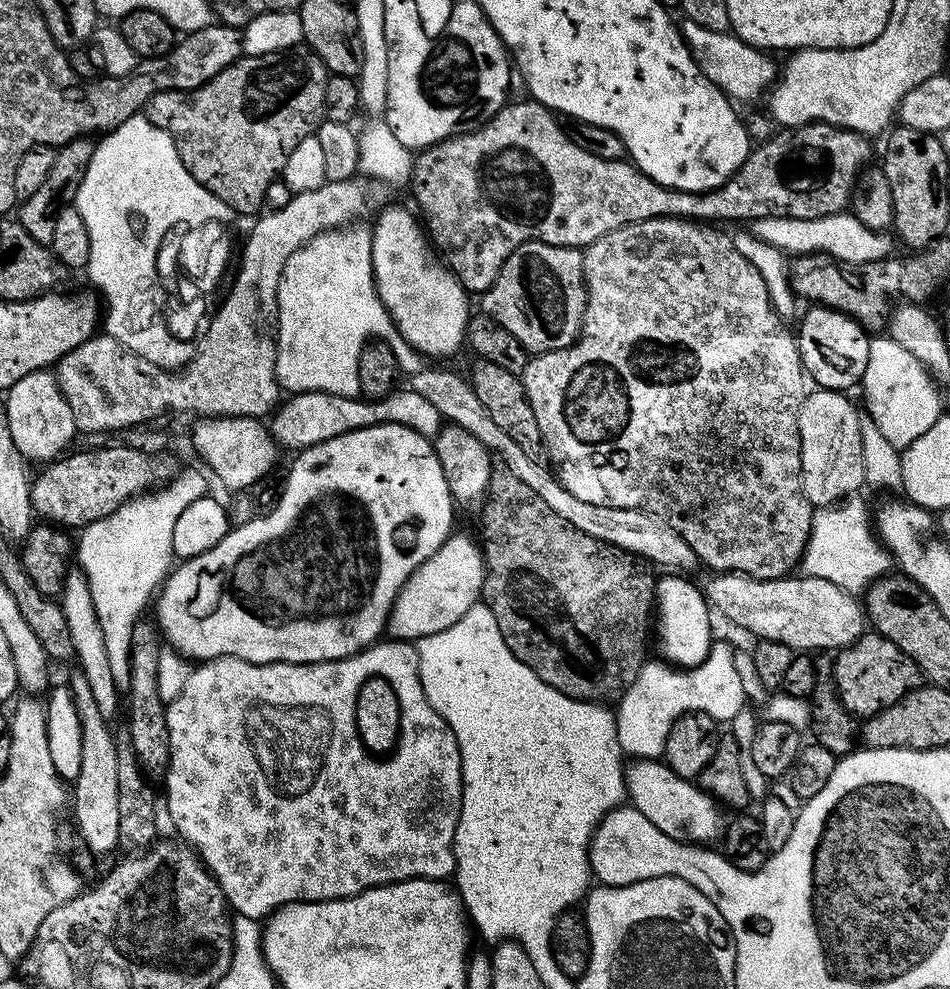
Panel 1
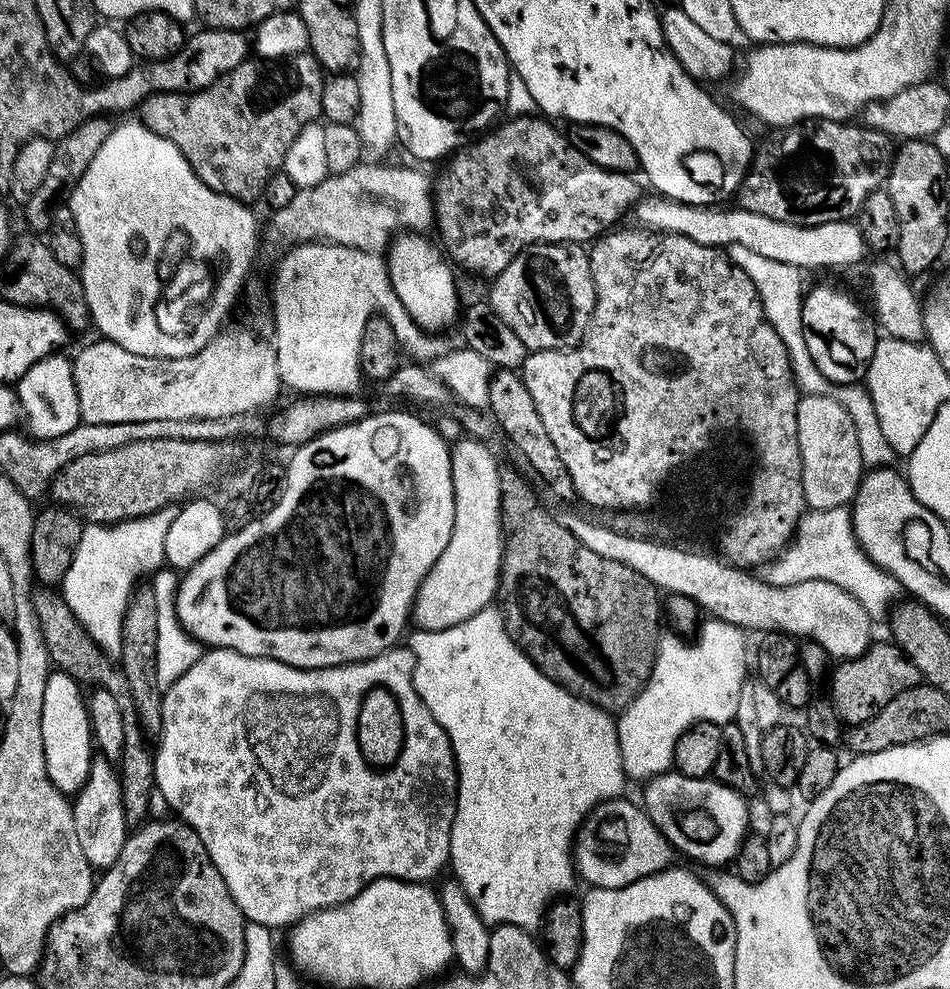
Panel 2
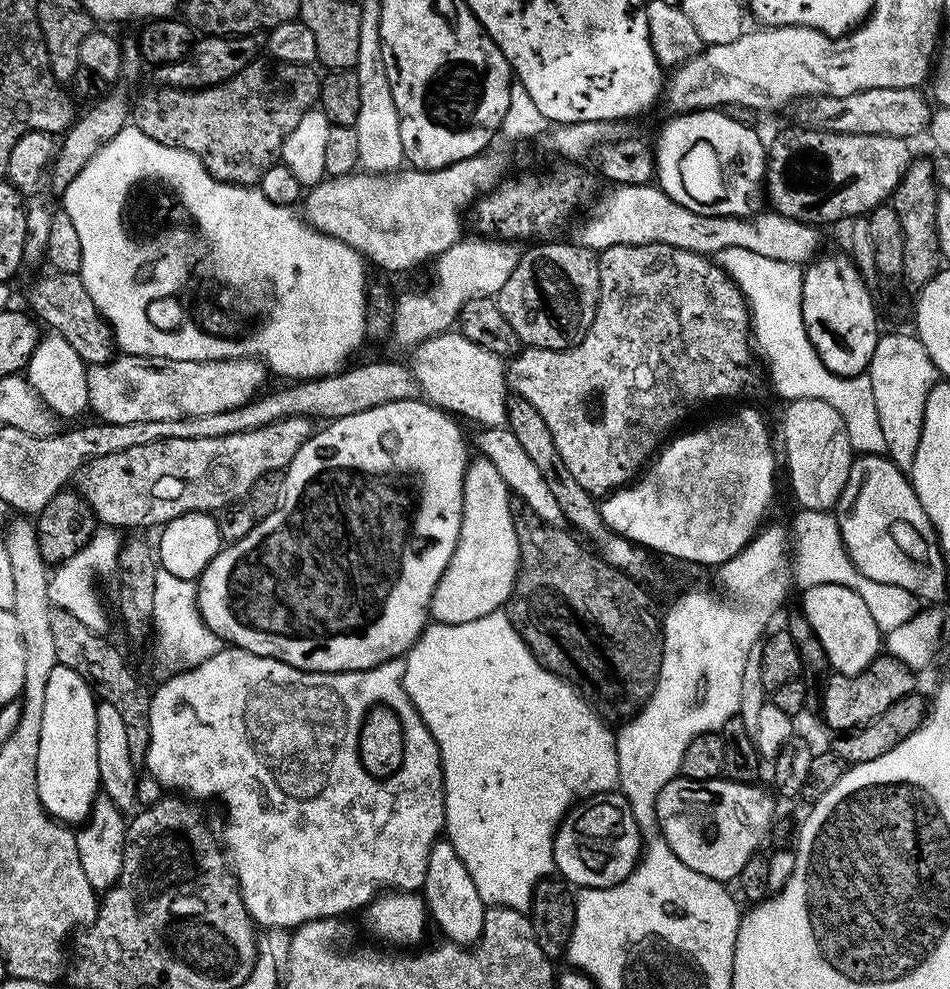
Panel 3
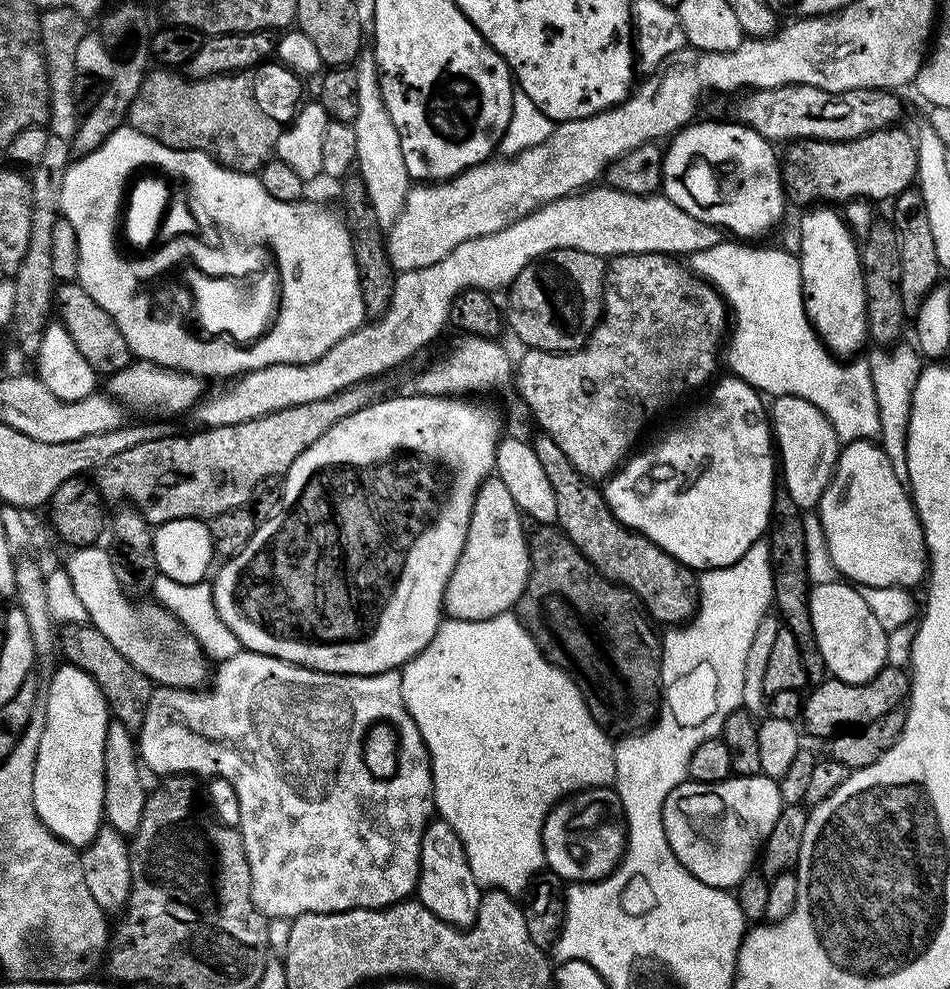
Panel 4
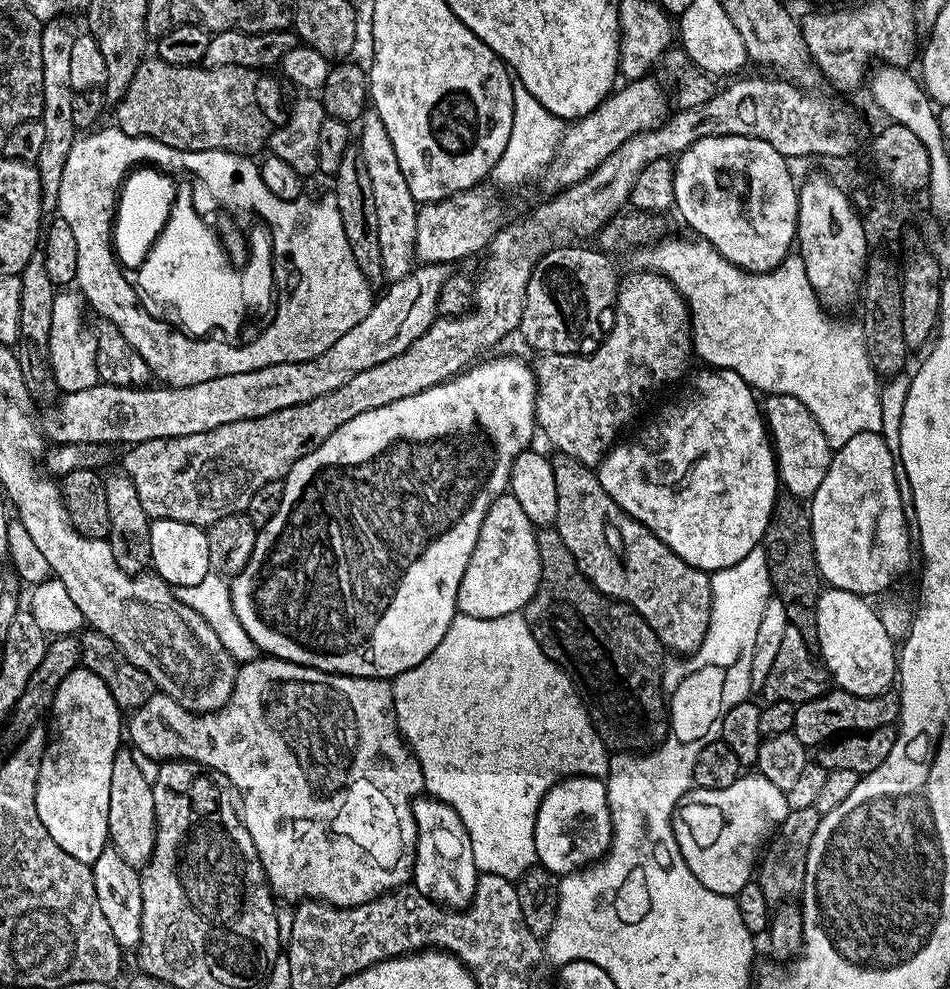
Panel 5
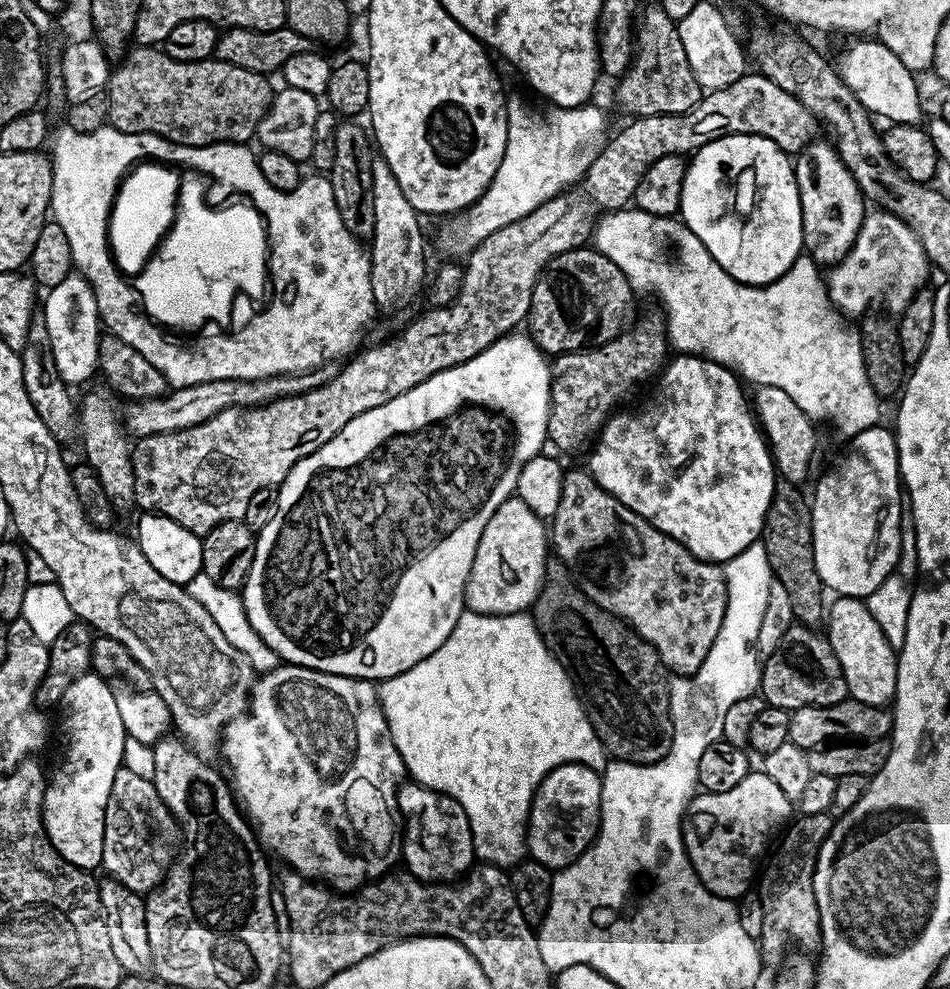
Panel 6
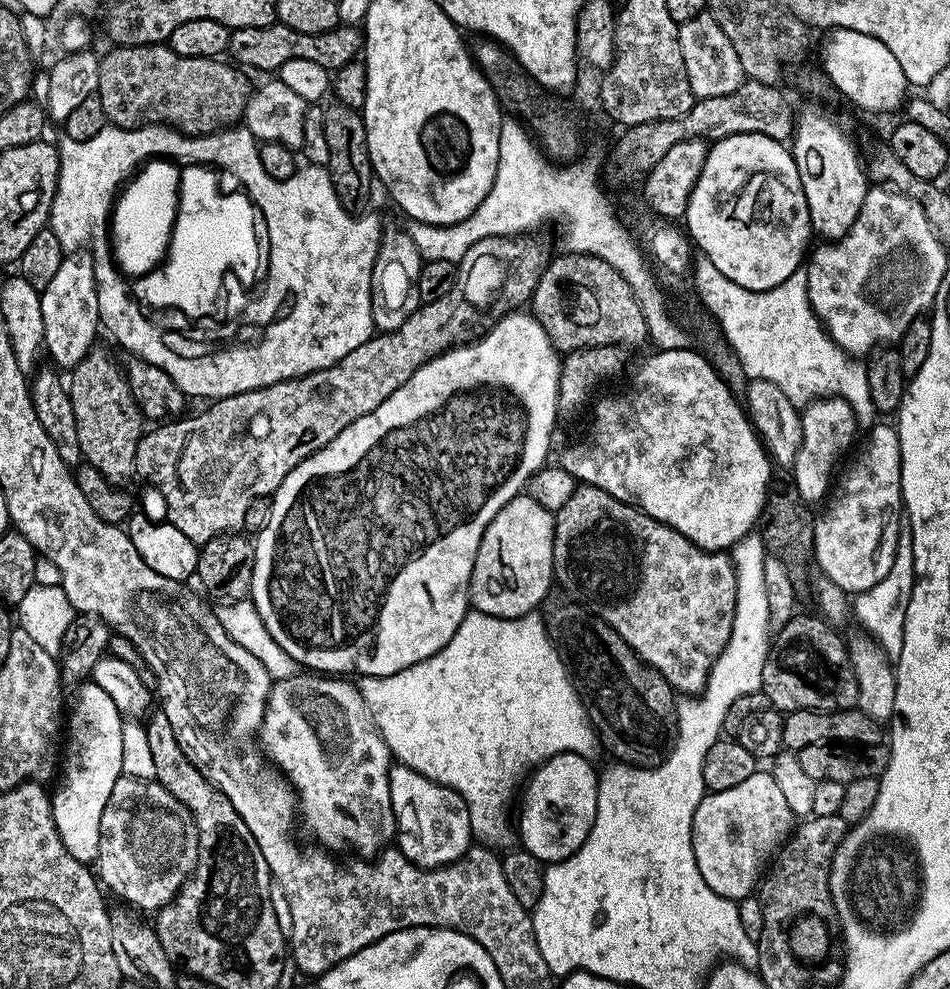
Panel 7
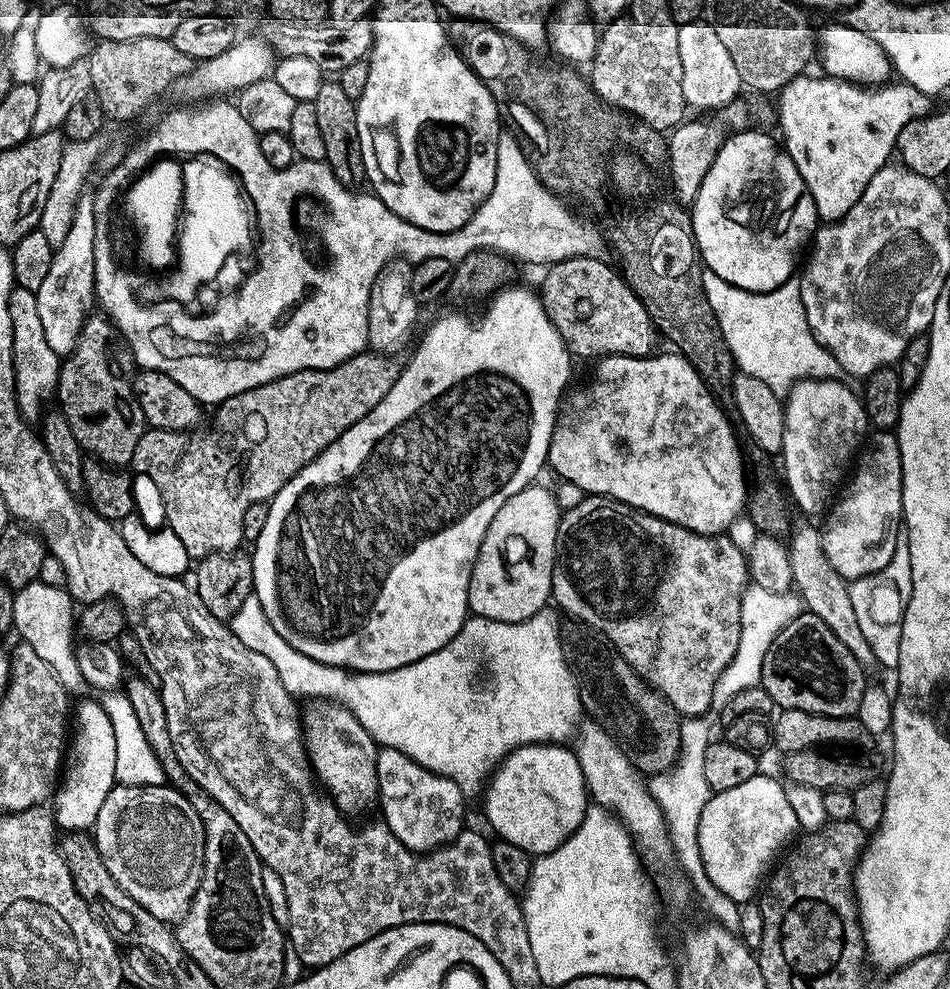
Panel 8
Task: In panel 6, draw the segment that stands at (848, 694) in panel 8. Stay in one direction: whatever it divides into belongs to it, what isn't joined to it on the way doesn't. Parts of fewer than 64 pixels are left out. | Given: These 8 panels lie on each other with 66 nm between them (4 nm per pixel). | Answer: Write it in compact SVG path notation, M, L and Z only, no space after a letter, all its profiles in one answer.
M797 623L789 626L774 654L763 661L758 692L771 707L789 710L806 706L832 706L849 699L844 671L838 658L834 658L827 635Z

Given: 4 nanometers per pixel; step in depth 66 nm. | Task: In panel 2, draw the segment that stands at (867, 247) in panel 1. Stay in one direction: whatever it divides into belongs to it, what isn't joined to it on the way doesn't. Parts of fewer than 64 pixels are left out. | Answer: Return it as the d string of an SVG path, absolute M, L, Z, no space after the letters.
M659 194L645 195L634 209L635 223L642 228L650 228L654 232L673 232L686 238L694 238L694 242L702 242L702 246L714 246L727 250L731 244L747 246L754 254L762 254L762 258L774 258L774 262L786 262L790 266L807 270L807 268L844 268L847 264L856 264L865 259L866 245L864 236L852 220L826 222L822 226L794 226L790 222L778 222L774 218L766 218L766 214L754 214L739 206L705 206L703 204L683 204L677 200L669 200Z

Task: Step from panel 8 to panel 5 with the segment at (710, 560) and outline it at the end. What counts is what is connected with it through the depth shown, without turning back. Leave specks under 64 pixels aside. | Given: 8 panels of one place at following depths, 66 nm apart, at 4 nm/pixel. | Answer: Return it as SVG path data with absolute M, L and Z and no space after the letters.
M556 452L551 457L554 470L554 490L556 491L556 518L554 527L556 532L566 542L566 550L574 554L574 562L578 570L595 588L612 600L619 600L621 604L628 604L635 612L642 614L642 618L658 634L665 649L672 654L691 654L698 651L703 639L706 638L707 627L711 618L711 580L709 573L701 568L690 566L666 542L662 542L642 522L630 518L602 490L599 475L589 465L578 462L578 458L570 458L566 454Z

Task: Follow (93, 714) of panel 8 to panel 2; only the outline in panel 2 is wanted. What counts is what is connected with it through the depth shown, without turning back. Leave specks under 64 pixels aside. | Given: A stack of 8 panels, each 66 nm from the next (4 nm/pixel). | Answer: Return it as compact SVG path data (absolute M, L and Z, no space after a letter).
M59 670L48 673L46 695L42 701L42 747L46 749L46 774L60 792L75 794L86 782L94 759L92 727L88 702L80 681Z

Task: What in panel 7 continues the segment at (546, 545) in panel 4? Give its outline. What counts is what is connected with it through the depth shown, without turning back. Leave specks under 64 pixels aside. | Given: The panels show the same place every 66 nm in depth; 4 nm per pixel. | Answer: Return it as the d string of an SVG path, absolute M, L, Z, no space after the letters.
M556 594L549 595L542 605L544 625L552 644L568 667L568 675L576 685L576 693L588 711L588 720L596 729L599 743L604 744L616 755L617 761L638 768L654 768L672 753L676 745L676 705L677 693L668 685L666 678L641 660L630 646L606 622L602 622L582 604L571 598L559 600Z

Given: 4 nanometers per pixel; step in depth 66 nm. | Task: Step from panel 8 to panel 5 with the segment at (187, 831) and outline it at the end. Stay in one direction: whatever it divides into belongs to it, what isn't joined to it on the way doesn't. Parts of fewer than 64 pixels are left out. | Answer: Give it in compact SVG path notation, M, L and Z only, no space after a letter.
M122 746L114 754L114 767L110 773L110 818L108 838L111 847L130 865L143 866L152 854L152 843L156 840L156 815L152 782L142 778L133 749Z

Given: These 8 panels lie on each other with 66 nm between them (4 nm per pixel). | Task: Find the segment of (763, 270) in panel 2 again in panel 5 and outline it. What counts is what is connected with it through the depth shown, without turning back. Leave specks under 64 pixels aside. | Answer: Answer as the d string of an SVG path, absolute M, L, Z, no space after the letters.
M672 236L669 240L660 240L657 244L652 244L649 248L644 248L637 254L635 267L640 270L661 272L683 294L688 302L688 311L692 321L693 353L697 357L701 356L705 365L713 368L734 370L757 393L786 394L790 398L798 398L798 402L802 402L802 406L806 406L806 410L810 410L810 414L814 414L818 426L826 434L828 445L833 450L846 446L846 442L850 442L850 438L854 438L854 434L862 434L863 432L881 433L882 407L879 405L879 400L882 384L876 375L876 371L872 369L868 347L864 341L863 327L859 323L847 324L844 320L835 320L832 317L835 315L826 314L824 305L820 303L819 298L816 296L814 286L810 286L810 278L806 278L806 266L799 254L789 254L781 264L777 265L776 268L771 268L769 272L745 272L737 264L730 263L708 240L691 239L679 240L678 237Z

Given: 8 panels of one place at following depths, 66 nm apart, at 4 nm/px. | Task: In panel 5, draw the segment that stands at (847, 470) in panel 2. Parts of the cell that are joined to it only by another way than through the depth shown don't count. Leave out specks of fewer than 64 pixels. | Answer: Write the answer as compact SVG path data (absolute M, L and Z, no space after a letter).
M768 394L762 400L762 415L774 445L776 470L783 491L791 496L810 498L822 486L822 478L826 478L826 470L832 461L833 448L818 426L814 414L798 402L798 398L790 398L786 394Z

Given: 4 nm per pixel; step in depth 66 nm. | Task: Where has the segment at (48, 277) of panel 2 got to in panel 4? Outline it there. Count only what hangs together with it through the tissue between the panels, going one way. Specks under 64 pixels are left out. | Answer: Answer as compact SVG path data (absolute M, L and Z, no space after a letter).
M79 282L61 283L54 300L58 305L59 323L67 329L82 358L86 358L86 362L90 362L90 366L101 377L113 376L127 364L133 363L132 351L126 344L126 338L122 338L122 331L118 330L114 318L110 318L110 314L106 314L106 310L102 310L102 306L98 306L98 302L90 298L90 294L86 294Z

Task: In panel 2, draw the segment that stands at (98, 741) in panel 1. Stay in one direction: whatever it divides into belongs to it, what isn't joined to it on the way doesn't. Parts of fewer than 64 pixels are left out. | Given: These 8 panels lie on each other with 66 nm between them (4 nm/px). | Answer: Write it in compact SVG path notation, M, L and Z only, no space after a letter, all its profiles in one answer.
M97 755L90 766L86 782L75 793L71 806L74 830L78 833L82 854L86 854L86 862L90 862L94 870L108 869L118 858L118 854L122 854L122 846L128 841L130 831L122 806L122 786L117 765L106 757Z

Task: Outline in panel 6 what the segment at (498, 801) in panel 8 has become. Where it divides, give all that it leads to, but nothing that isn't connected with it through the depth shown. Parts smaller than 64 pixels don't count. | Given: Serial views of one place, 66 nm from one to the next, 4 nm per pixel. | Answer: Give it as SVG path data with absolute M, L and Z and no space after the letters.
M563 764L538 786L528 815L527 851L531 859L551 870L572 864L589 848L600 831L601 773L584 764Z

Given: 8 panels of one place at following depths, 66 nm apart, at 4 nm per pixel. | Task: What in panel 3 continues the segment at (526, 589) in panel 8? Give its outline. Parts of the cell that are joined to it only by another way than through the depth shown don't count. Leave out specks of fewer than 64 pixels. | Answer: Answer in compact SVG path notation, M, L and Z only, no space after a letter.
M481 455L469 459L458 542L432 595L430 616L435 623L474 622L474 618L486 618L486 614L501 611L507 605L520 572L517 517L512 516L511 503L506 482L502 482L494 462Z

